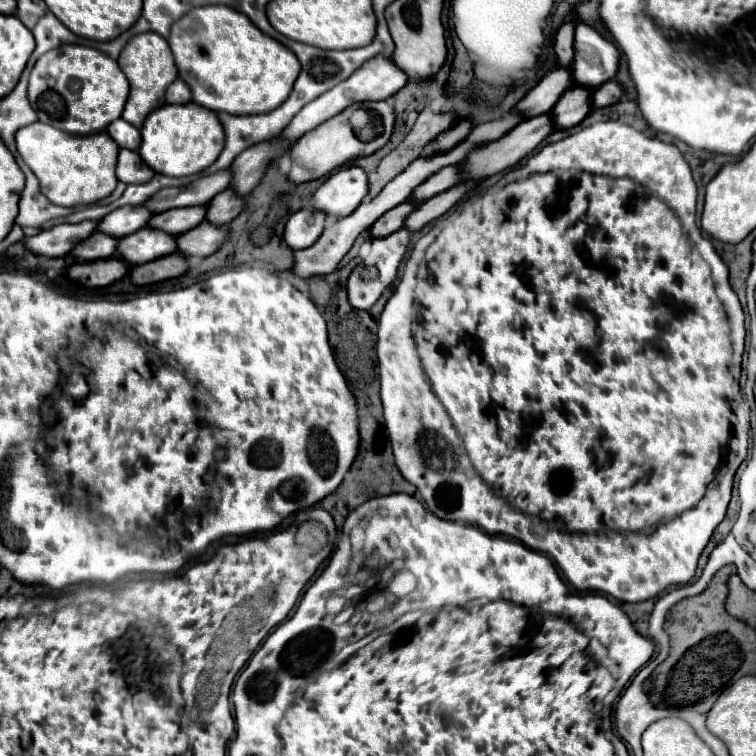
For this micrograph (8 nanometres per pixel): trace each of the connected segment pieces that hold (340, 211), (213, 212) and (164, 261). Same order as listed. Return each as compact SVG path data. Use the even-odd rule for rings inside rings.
M349 166L349 168L343 168L343 170L337 170L335 174L331 174L313 194L313 208L315 210L323 210L327 216L347 216L351 214L359 204L361 200L365 198L367 194L367 176L361 168L357 166Z
M225 190L223 194L217 194L217 198L213 198L211 204L207 206L207 220L213 226L223 226L223 224L231 222L241 212L241 208L243 208L241 198L237 198L229 190Z
M175 252L147 264L133 266L129 270L129 282L135 286L147 286L147 284L155 284L167 278L177 278L183 272L185 272L185 258Z

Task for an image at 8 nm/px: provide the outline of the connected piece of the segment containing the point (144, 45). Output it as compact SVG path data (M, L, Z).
M143 32L127 42L117 62L131 84L131 92L129 92L129 100L123 110L123 118L131 122L135 128L141 128L147 114L165 104L165 90L177 78L177 66L173 62L171 48L163 36L155 32Z

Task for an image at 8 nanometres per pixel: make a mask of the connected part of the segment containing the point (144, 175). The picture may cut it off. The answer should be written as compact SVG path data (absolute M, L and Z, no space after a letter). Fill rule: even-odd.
M119 150L117 178L125 184L143 184L153 178L153 170L143 162L143 158L133 150Z

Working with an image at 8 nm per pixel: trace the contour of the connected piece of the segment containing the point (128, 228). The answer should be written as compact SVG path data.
M141 206L117 208L99 220L97 232L115 234L115 238L123 238L123 236L129 236L129 234L141 230L147 224L147 218L151 218L151 216L153 214Z

